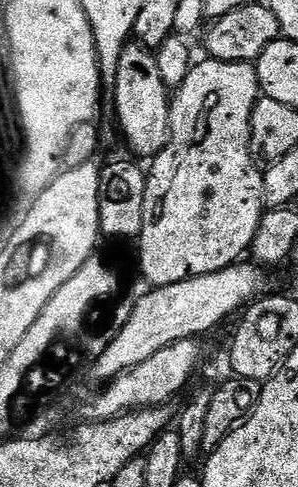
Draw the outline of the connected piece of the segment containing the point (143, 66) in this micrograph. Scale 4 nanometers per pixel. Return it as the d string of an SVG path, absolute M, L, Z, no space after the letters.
M131 42L120 54L120 70L116 70L116 86L112 93L118 124L126 144L138 156L153 158L170 136L171 93L160 74L159 59L151 49Z

